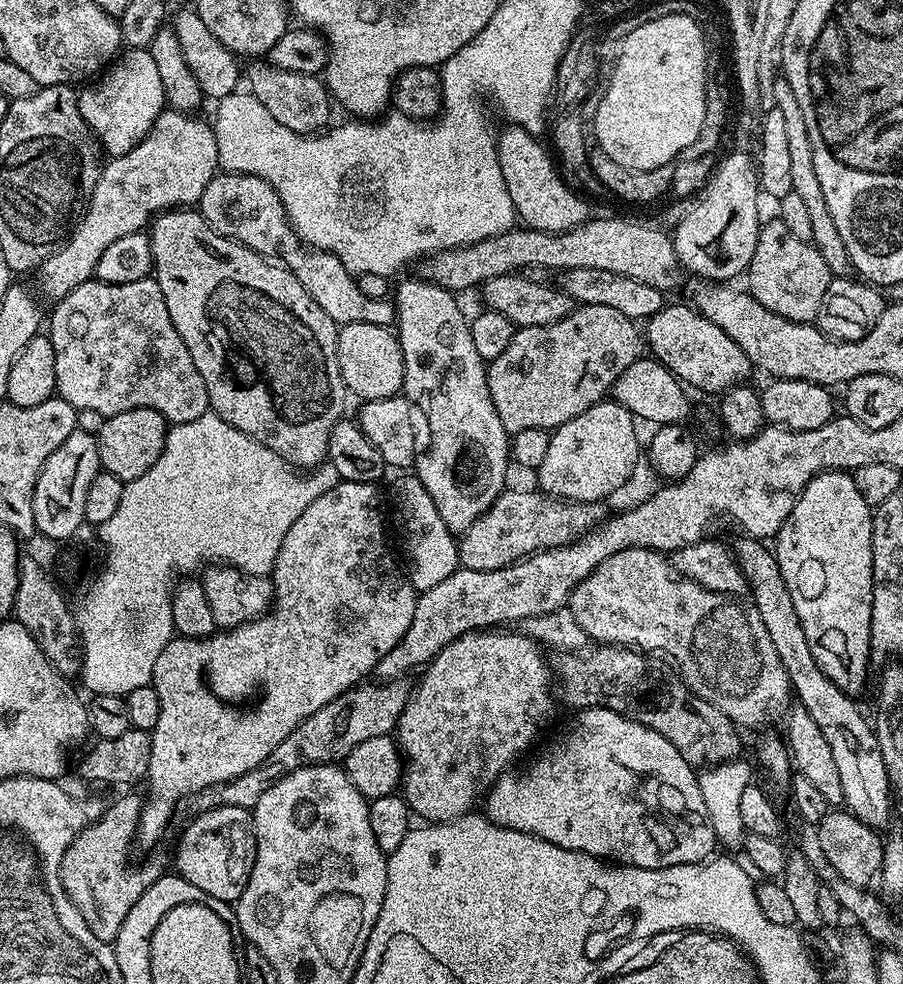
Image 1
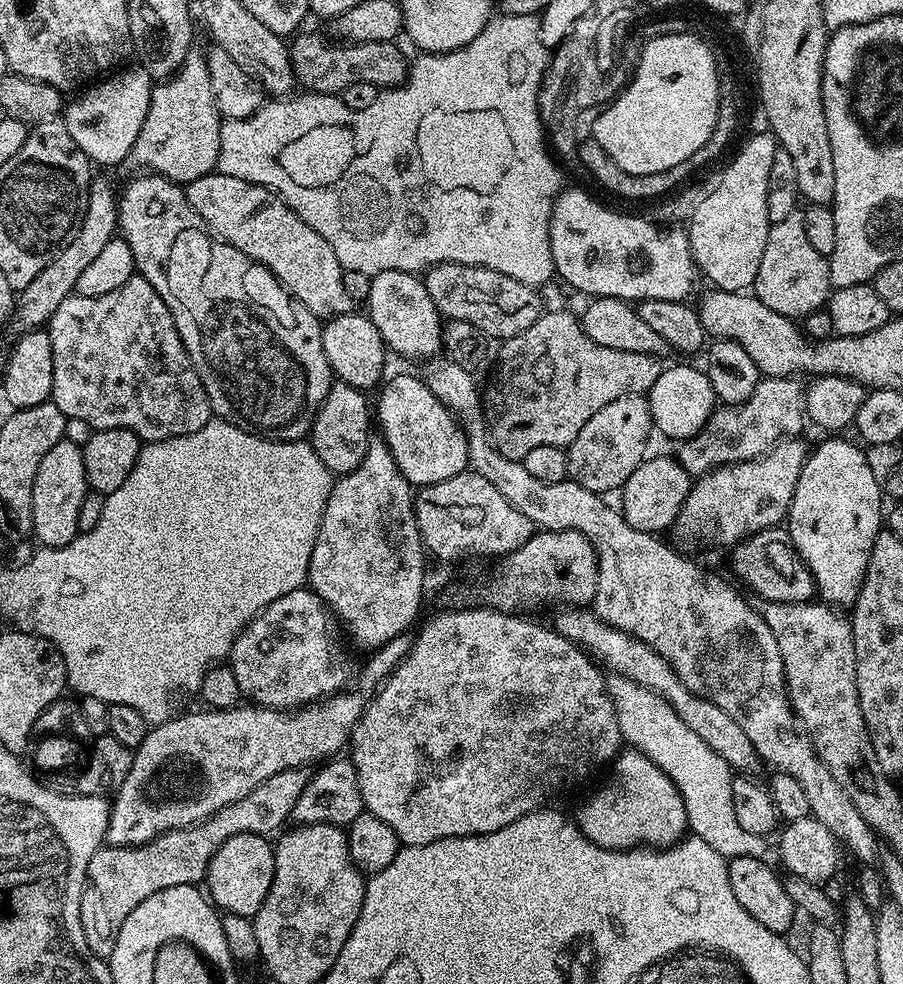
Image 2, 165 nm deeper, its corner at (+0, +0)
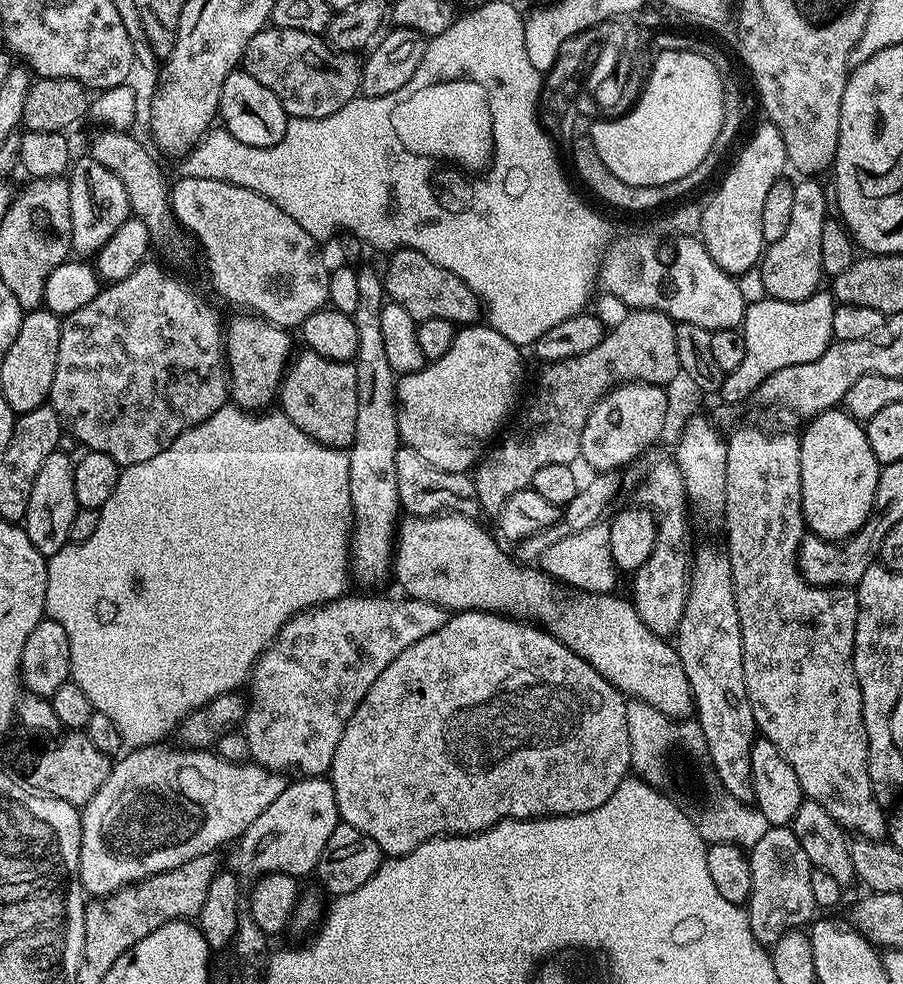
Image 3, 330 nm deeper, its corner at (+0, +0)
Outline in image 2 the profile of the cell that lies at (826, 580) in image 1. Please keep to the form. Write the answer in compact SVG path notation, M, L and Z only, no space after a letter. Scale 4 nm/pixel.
M824 438L820 445L815 449L811 449L810 455L807 460L804 461L802 466L802 474L798 478L798 482L794 486L794 498L790 502L788 507L788 515L786 517L786 527L790 538L792 539L792 545L796 548L796 553L804 559L804 564L808 568L812 575L812 580L816 584L816 596L819 597L823 603L829 606L851 606L856 602L856 596L860 592L860 587L864 581L864 575L868 569L868 563L870 562L870 554L872 553L872 547L874 546L874 538L878 538L878 534L882 530L882 512L880 516L880 496L882 500L882 484L878 479L876 481L876 472L868 465L868 460L864 457L865 449L861 447L859 443L851 444L848 440L840 440L844 438Z

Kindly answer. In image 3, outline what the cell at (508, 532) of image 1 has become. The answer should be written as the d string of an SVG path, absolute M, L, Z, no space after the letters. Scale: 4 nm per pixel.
M401 446L396 461L398 470L398 498L401 509L413 516L440 516L456 513L462 516L479 517L482 509L476 497L476 481L468 472L438 470L426 462L414 450Z

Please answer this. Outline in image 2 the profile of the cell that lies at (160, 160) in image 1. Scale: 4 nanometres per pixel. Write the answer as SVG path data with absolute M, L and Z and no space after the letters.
M188 55L169 80L153 87L146 122L142 122L142 130L138 130L138 138L127 159L129 165L137 164L140 167L137 169L165 176L181 186L207 176L216 168L220 145L222 117L214 102L208 61L203 55L196 55Z

